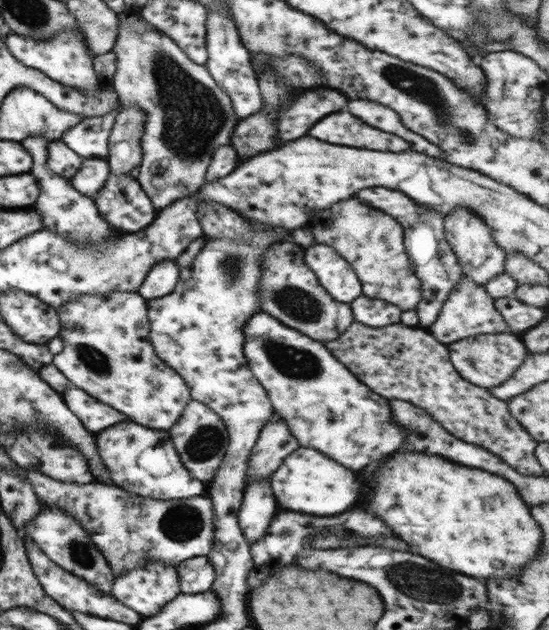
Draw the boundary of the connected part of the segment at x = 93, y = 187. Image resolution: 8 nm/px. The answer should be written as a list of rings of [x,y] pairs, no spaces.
[[[84,159],[82,162],[70,185],[84,196],[91,197],[103,188],[111,173],[110,166],[106,159]]]

